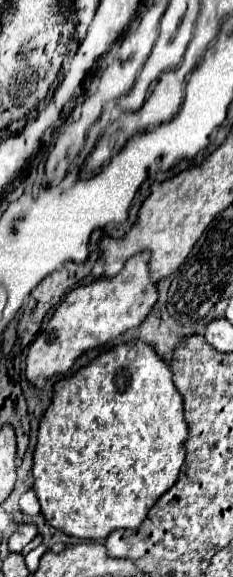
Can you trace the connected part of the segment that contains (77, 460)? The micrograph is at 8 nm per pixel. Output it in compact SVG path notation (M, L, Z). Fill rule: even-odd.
M131 340L125 344L113 346L109 350L103 350L87 366L83 366L77 374L73 374L71 378L63 378L53 386L53 400L39 424L37 448L35 448L35 458L33 458L33 476L35 476L33 490L41 502L41 514L57 530L61 530L69 536L75 536L75 538L83 538L83 540L105 540L117 528L139 528L141 522L145 520L149 508L157 502L157 498L163 492L167 492L173 486L173 482L177 482L177 476L185 462L187 432L189 432L189 426L185 424L185 404L181 400L181 394L175 390L173 372L169 368L169 364L155 352L153 346L149 346L143 340Z

